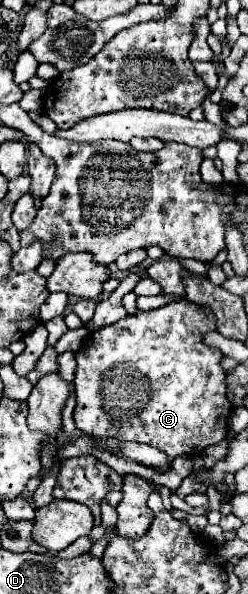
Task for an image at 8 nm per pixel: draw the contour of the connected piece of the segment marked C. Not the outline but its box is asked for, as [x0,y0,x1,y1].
[74,300,232,460]

